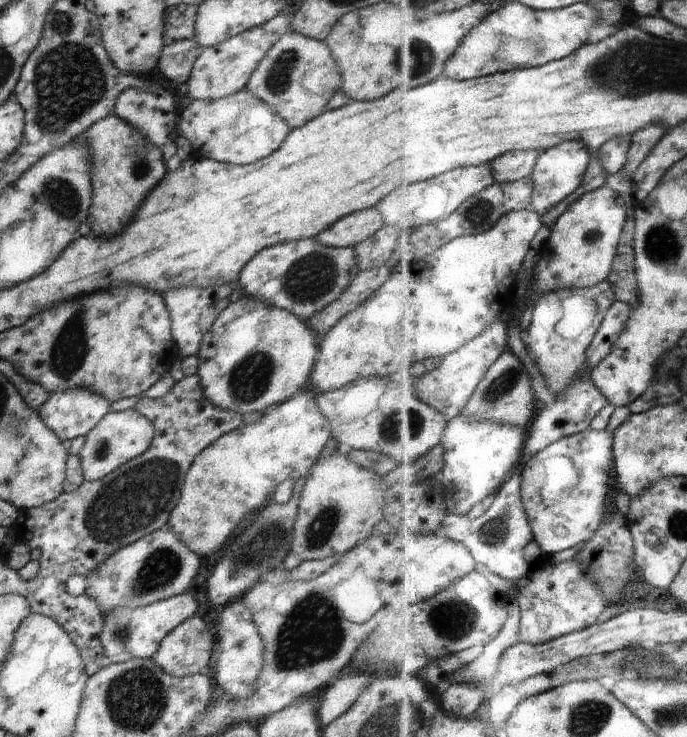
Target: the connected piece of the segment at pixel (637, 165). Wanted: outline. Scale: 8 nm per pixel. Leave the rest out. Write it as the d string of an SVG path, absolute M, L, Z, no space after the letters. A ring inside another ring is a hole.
M652 125L633 136L629 159L624 168L632 182L637 172L641 170L642 164L649 158L649 154L661 143L666 132L668 130L663 125Z

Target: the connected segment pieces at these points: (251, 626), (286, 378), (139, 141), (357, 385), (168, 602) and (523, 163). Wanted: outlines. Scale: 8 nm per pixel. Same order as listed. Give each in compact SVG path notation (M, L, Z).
M234 601L226 605L217 623L216 649L218 661L214 668L219 692L238 699L247 699L256 690L260 671L263 669L264 645L250 609L242 601Z
M244 294L220 312L202 337L196 374L204 396L214 406L240 414L265 412L310 388L317 352L316 334L308 322Z
M115 113L90 125L79 141L87 144L92 183L92 202L87 218L90 232L94 236L110 237L119 233L145 196L166 176L168 172L162 151L131 124Z
M370 377L355 380L345 387L325 393L316 393L315 401L318 410L328 420L333 439L344 448L356 449L359 451L376 451L377 453L389 456L398 464L400 462L414 462L422 456L426 456L432 448L442 444L442 436L446 430L446 416L438 409L428 406L420 398L410 398L410 394L404 394L402 390L414 390L402 388L398 384L390 384L390 377Z
M187 592L145 607L133 609L128 606L113 610L104 615L103 627L99 634L104 656L112 663L123 663L130 659L151 659L162 639L179 624L193 617L196 608L197 602Z
M539 151L510 152L490 164L496 182L515 183L533 174L540 156Z

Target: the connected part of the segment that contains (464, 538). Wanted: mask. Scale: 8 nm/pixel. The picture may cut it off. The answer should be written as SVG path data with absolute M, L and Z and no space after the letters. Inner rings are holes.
M518 472L510 480L510 484L502 488L502 492L498 494L496 502L492 504L488 512L480 518L472 519L468 515L448 512L441 529L442 532L446 532L446 536L466 544L474 558L486 564L490 572L506 576L506 578L524 576L524 554L532 542L532 534L530 534L532 522L530 522L531 516L522 496L522 482L524 482L524 472ZM484 522L486 522L486 528L484 528Z

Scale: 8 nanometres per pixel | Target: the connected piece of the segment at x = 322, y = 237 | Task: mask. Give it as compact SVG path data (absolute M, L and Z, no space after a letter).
M367 208L342 217L316 237L327 247L355 247L359 242L370 238L385 225L377 208Z

